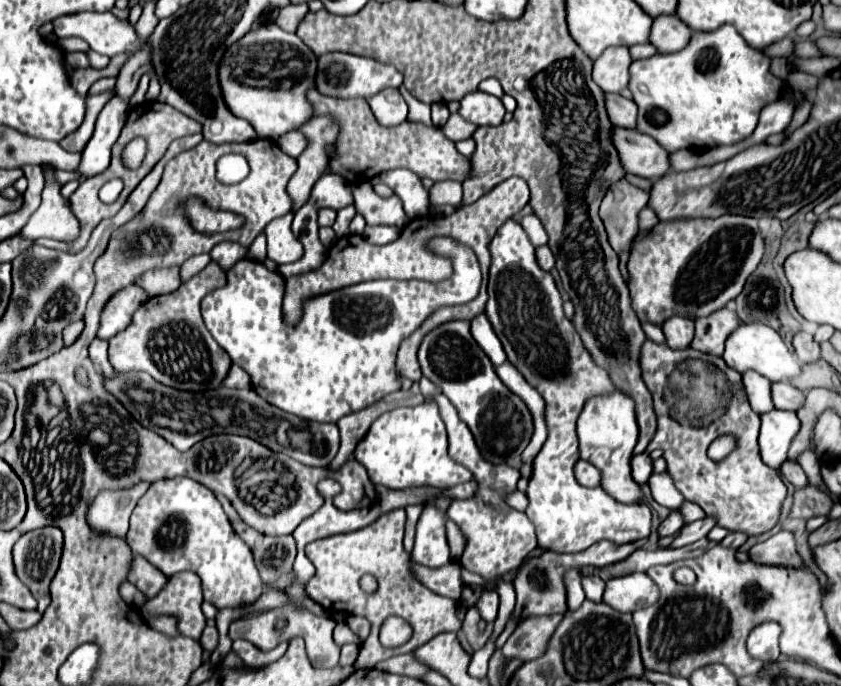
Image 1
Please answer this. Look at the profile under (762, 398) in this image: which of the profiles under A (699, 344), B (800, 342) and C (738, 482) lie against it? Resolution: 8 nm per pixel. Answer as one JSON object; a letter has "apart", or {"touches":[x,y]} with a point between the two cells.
{"A":"apart","B":"apart","C":{"touches":[747,397]}}

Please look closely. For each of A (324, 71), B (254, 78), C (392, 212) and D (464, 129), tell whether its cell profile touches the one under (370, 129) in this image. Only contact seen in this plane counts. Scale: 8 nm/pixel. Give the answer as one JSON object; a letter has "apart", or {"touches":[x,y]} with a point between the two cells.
{"A":{"touches":[338,98]},"B":{"touches":[309,101]},"C":{"touches":[361,181]},"D":{"touches":[446,136]}}

